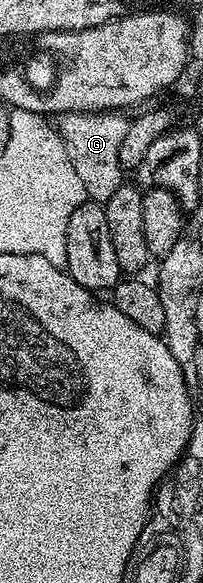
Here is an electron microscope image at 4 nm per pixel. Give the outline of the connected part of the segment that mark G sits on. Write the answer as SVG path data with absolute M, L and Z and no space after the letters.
M78 111L64 114L63 136L69 158L73 161L75 175L83 179L88 200L104 203L119 191L123 183L123 168L120 163L120 144L123 143L127 121L117 111Z

